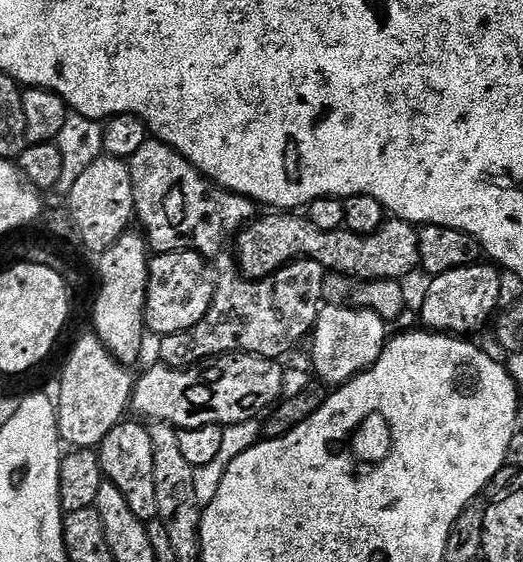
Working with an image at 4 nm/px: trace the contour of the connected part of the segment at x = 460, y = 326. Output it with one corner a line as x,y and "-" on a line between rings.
489,261
463,265
463,269
447,269
447,273
432,276
419,306
420,326
424,330
443,335
473,337
489,318
489,322
494,318
498,310
501,278
502,272

